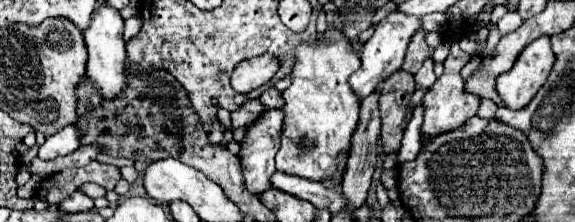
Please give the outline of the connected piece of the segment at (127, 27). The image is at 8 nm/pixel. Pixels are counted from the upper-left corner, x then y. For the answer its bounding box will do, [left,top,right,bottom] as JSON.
[123,16,143,42]

